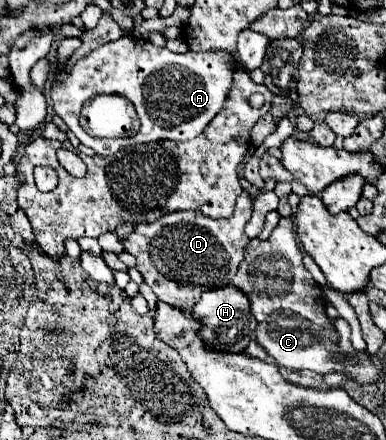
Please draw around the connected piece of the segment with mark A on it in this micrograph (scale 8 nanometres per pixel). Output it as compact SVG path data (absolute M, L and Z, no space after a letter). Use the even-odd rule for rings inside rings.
M244 29L238 35L238 51L236 53L228 53L228 51L172 53L166 47L156 47L150 41L144 41L140 37L126 35L126 37L120 37L120 39L112 41L112 43L106 43L106 45L94 49L90 55L80 59L70 69L68 77L64 79L64 83L52 85L50 99L52 99L52 105L54 105L54 113L58 117L62 117L62 121L80 139L80 143L86 145L86 147L92 147L100 155L112 155L112 153L116 153L122 147L138 145L138 143L150 143L150 141L164 141L164 139L188 141L188 139L200 135L204 131L204 127L224 107L224 101L226 101L226 97L228 97L228 93L230 93L232 85L234 85L234 73L236 73L238 65L242 65L244 71L248 71L248 73L262 65L264 53L266 53L266 45L268 45L266 35L260 35L260 33L250 31L250 29ZM98 93L116 93L116 95L122 95L128 101L132 101L132 105L136 107L136 113L140 117L140 131L132 139L94 139L90 135L82 135L82 127L78 123L80 107L82 107L84 101L92 99Z

